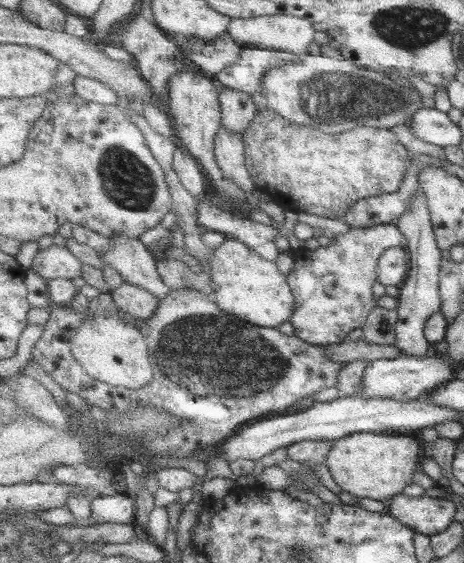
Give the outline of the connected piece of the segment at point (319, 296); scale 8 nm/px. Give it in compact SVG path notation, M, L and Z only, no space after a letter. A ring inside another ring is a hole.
M383 224L375 227L352 228L349 233L336 236L328 247L315 250L303 250L297 254L296 266L289 274L289 280L297 297L297 310L291 322L295 327L295 334L301 339L314 345L341 344L349 340L349 334L357 328L366 326L371 313L380 306L375 298L373 286L378 280L378 268L383 254L390 248L404 248L410 246L410 240L397 225Z

